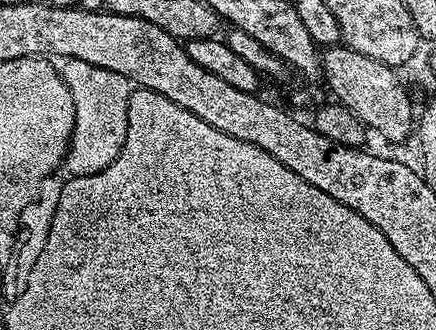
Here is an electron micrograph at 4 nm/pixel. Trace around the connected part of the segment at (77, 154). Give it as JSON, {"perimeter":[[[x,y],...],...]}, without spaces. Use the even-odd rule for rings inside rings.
{"perimeter":[[[69,56],[54,59],[55,68],[61,80],[69,88],[69,96],[73,96],[73,136],[71,146],[65,159],[66,173],[73,178],[93,176],[113,160],[121,152],[127,135],[127,117],[129,116],[129,96],[133,83],[121,72],[109,72],[109,68],[97,68],[93,64],[85,64],[85,60],[73,60]]]}

